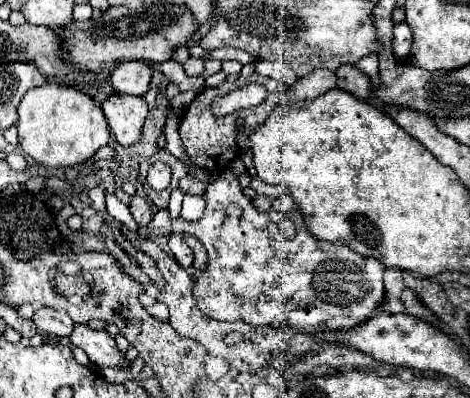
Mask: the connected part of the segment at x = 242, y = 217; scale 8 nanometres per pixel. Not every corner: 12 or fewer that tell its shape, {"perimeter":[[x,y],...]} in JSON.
{"perimeter":[[231,172],[197,222],[155,234],[207,250],[197,306],[217,320],[349,330],[383,302],[381,260],[313,238],[261,244]]}

